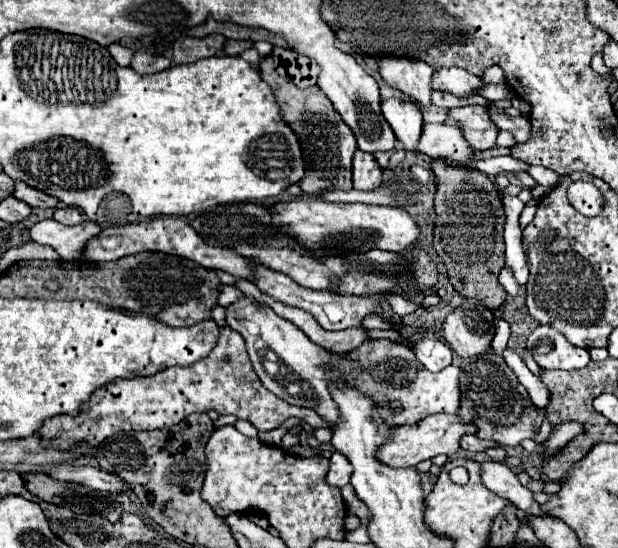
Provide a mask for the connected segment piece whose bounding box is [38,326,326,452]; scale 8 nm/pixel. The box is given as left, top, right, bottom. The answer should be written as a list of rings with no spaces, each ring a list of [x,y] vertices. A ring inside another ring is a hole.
[[[226,326],[222,328],[212,352],[198,364],[166,368],[150,378],[118,378],[100,390],[94,390],[90,400],[80,408],[76,416],[60,414],[44,420],[38,436],[42,438],[42,446],[60,452],[74,450],[72,444],[78,442],[86,442],[90,448],[96,448],[104,438],[118,430],[160,430],[178,424],[192,412],[206,410],[216,410],[218,414],[234,414],[236,418],[252,422],[258,430],[274,430],[288,418],[298,418],[312,428],[326,426],[326,422],[314,410],[290,406],[266,390],[250,364],[244,338]],[[224,356],[230,356],[230,362],[222,362]]]

